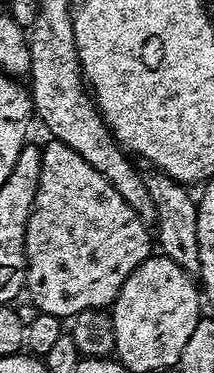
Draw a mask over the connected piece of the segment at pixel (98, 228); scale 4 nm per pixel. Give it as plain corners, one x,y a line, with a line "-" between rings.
51,139
48,144
48,147
42,148
39,188
27,219
26,294
45,315
74,317
83,311
110,308
119,296
123,282
152,254
153,239
147,236
148,224
127,204
125,197
113,189
110,181
101,177
101,173
85,161
85,157
69,149
69,145
59,139

